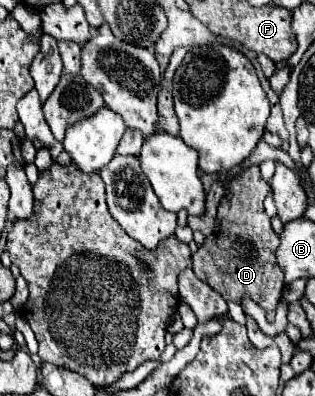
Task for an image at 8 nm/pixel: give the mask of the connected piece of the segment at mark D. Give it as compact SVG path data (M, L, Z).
M256 165L232 179L226 187L226 195L218 205L216 233L206 237L204 245L192 255L192 269L198 279L210 285L226 301L238 303L242 297L254 299L266 309L268 321L272 323L284 289L284 273L276 263L280 237L274 233L270 219L264 213L264 199L268 193L270 185L262 179Z

